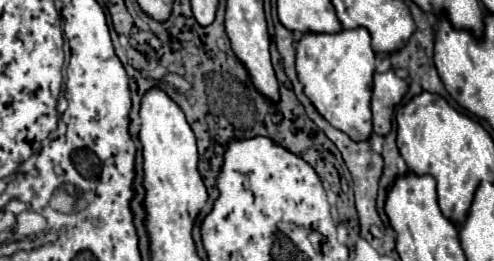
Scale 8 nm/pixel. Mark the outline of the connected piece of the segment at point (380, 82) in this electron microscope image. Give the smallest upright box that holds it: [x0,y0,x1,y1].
[372,71,408,135]

